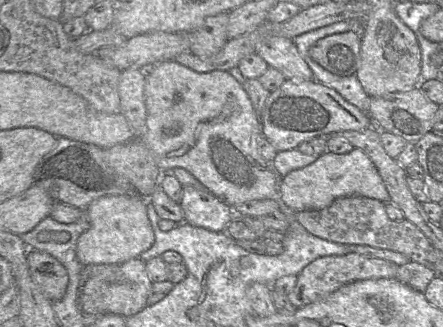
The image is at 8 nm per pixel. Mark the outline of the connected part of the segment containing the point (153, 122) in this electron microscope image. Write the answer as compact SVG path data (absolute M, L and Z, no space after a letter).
M174 60L160 62L146 71L145 76L145 105L147 110L146 126L141 140L151 151L157 166L164 173L174 168L183 168L190 172L210 193L225 201L231 207L250 200L277 199L279 176L274 171L272 163L265 161L259 153L258 137L260 135L260 121L253 108L251 100L240 84L228 71L214 70L206 73L196 72Z

